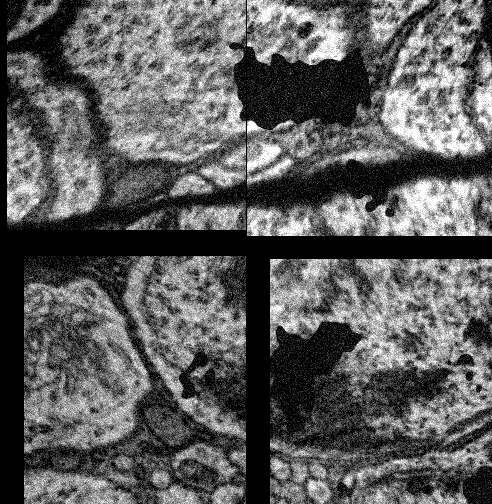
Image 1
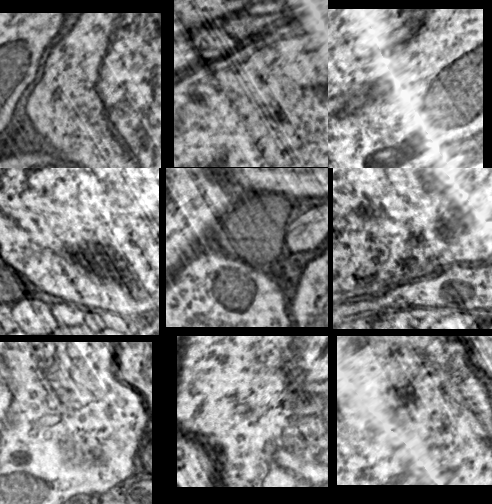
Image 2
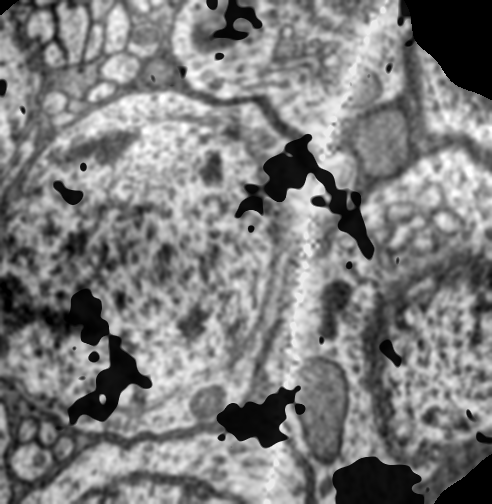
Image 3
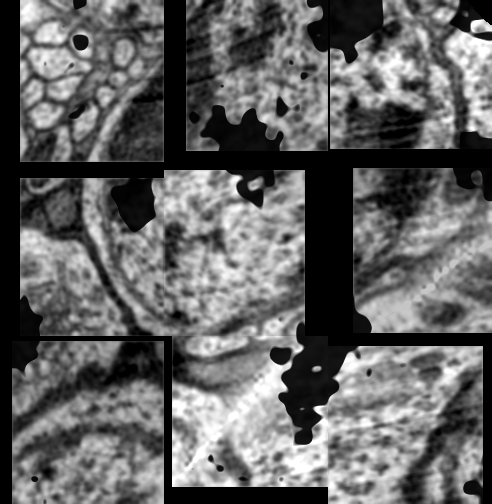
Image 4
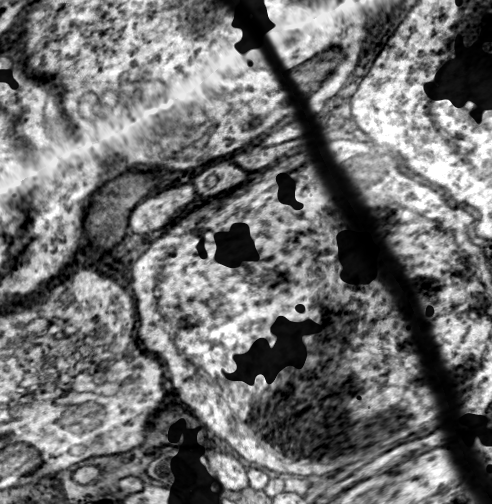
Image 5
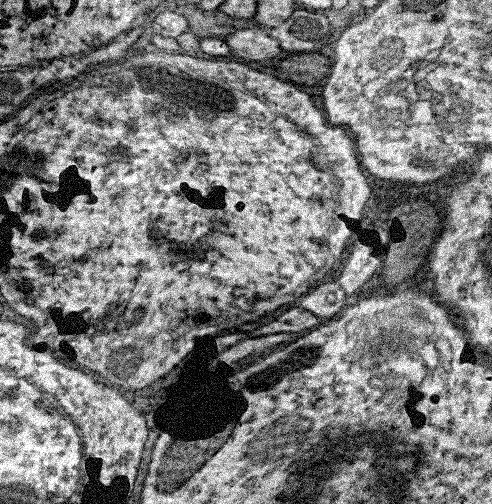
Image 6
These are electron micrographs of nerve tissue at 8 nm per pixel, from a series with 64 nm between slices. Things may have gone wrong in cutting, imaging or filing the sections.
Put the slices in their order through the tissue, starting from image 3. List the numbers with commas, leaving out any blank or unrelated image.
3, 2, 6, 5, 4, 1

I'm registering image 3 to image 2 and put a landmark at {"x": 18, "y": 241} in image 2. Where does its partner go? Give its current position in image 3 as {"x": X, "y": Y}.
{"x": 175, "y": 108}

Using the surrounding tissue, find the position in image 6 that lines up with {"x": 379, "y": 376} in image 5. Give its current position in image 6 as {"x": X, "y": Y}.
{"x": 132, "y": 127}

